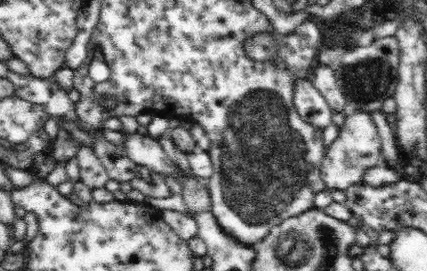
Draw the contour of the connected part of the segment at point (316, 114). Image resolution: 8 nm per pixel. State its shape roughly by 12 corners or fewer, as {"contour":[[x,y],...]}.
{"contour":[[309,78],[294,84],[294,105],[319,130],[332,124],[328,102]]}

